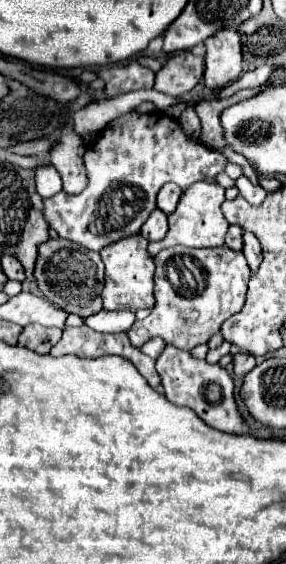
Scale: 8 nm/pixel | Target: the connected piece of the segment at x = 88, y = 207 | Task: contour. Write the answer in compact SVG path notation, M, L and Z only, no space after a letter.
M164 112L156 114L124 114L116 120L112 120L104 130L102 136L98 136L92 144L88 144L88 150L84 154L84 164L88 170L88 186L82 194L70 196L70 194L56 194L48 200L44 200L44 216L50 228L58 232L60 238L78 242L86 246L88 250L98 252L102 246L112 244L120 238L138 234L142 224L146 222L148 214L156 208L156 194L166 182L176 182L182 190L192 186L198 180L214 178L226 168L226 158L216 152L208 150L196 142L192 142L180 128L178 120L166 116Z

